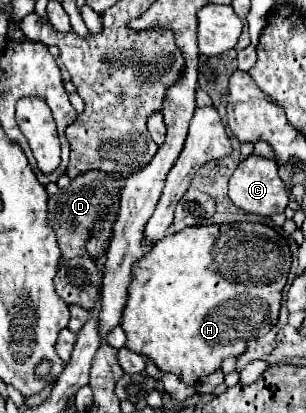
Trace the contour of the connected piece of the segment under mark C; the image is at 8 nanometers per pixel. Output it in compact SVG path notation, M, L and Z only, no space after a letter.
M250 155L248 159L244 159L236 171L230 177L230 199L236 207L240 207L242 211L248 213L258 213L258 215L272 215L272 213L282 213L288 205L288 193L286 187L278 175L278 165L274 159L264 159L258 155Z

